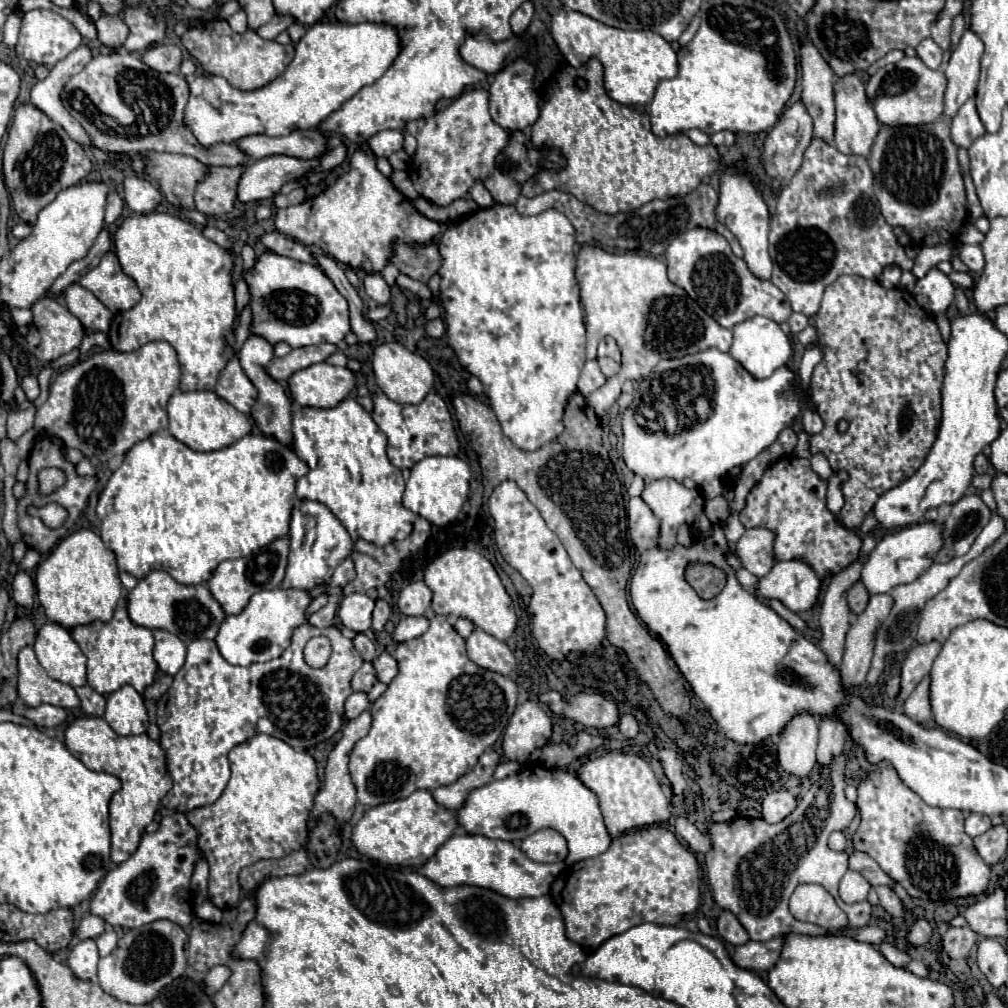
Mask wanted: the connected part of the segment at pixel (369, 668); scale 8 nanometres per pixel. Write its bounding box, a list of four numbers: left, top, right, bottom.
[352,662,376,692]

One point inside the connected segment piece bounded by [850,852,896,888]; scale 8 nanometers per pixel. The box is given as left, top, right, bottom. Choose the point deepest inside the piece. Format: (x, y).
(861, 862)

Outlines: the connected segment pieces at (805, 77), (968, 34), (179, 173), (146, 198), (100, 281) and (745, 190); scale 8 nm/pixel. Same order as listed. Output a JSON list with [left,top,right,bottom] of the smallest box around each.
[[800,40,834,144],[944,30,984,118],[146,152,206,210],[124,174,162,214],[80,252,140,312],[716,168,772,280]]

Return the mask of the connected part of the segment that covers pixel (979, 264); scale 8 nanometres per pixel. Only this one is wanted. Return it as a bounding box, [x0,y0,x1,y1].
[960,244,984,272]

